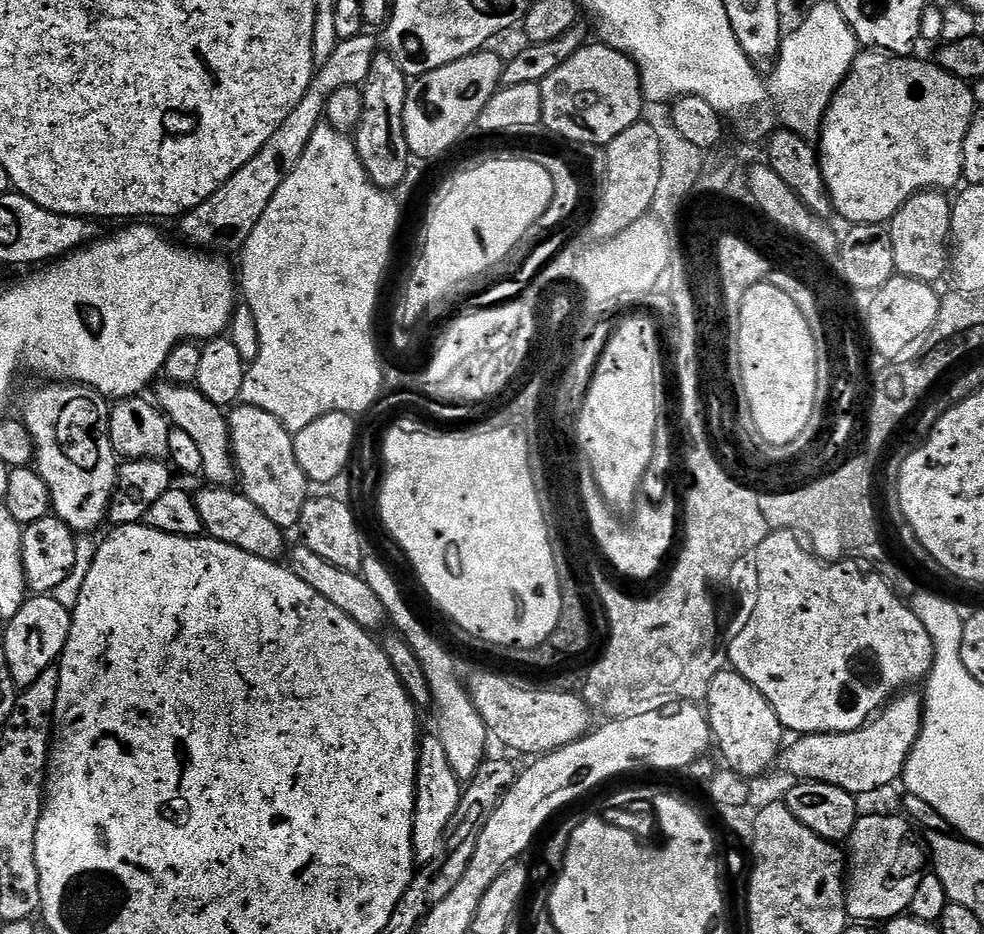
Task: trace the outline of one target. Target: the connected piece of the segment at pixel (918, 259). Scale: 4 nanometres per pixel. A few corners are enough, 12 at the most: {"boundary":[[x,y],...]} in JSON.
{"boundary":[[914,194],[894,214],[894,266],[935,285],[950,268],[953,201]]}

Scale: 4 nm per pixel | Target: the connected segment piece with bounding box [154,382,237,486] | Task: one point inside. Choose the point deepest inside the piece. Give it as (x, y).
(207, 423)

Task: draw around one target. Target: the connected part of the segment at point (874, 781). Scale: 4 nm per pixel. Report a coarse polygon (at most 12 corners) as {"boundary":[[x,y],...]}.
{"boundary":[[916,690],[867,724],[787,745],[782,765],[863,798],[899,781],[920,737]]}

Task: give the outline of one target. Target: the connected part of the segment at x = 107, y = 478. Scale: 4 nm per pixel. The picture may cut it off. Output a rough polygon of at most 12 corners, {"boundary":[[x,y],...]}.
{"boundary":[[44,382],[24,400],[36,473],[77,534],[108,520],[110,404]]}

